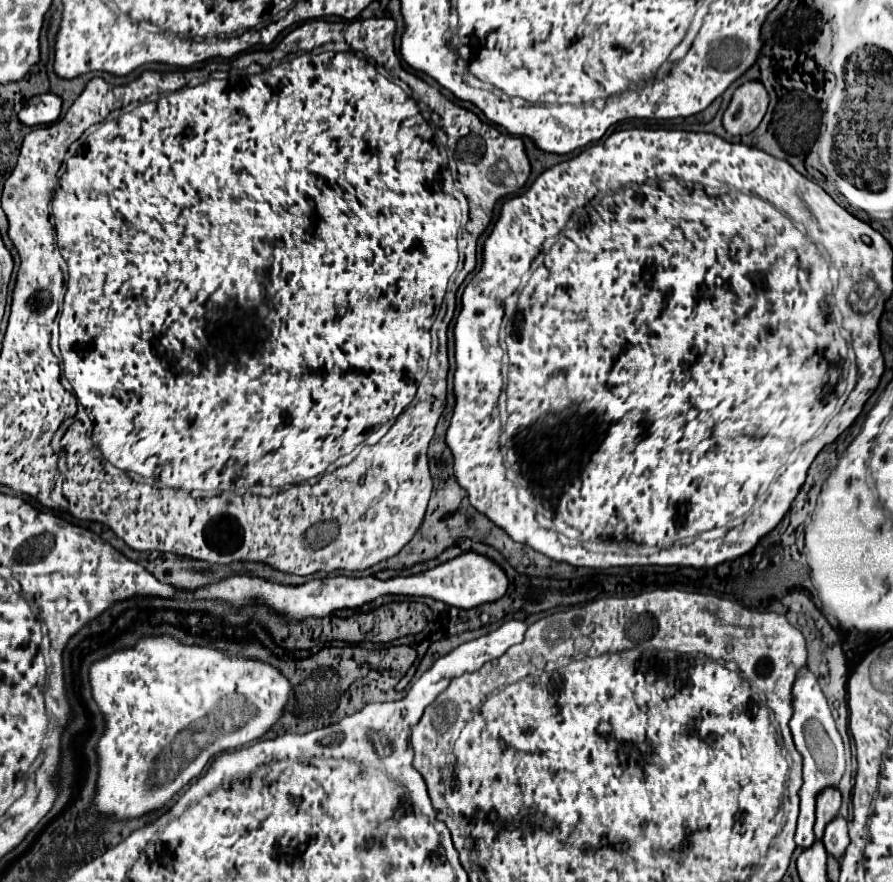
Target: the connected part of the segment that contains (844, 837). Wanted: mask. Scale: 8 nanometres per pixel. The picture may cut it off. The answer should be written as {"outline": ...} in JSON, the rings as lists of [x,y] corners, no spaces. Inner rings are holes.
{"outline":[[[837,815],[833,821],[827,823],[825,835],[823,835],[823,845],[825,845],[825,849],[827,849],[829,855],[835,855],[837,859],[841,859],[843,849],[849,845],[847,821],[841,815]]]}

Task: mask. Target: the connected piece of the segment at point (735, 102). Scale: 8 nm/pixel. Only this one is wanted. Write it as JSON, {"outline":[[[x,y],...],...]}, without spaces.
{"outline":[[[747,81],[735,89],[723,113],[723,127],[731,135],[747,135],[759,127],[769,105],[767,89],[761,81]]]}

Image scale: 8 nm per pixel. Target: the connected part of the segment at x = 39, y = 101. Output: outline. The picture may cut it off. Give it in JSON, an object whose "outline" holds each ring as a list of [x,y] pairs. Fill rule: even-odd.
{"outline":[[[43,93],[27,101],[27,105],[19,111],[19,121],[29,127],[45,125],[57,121],[59,113],[61,113],[61,97],[55,93]]]}

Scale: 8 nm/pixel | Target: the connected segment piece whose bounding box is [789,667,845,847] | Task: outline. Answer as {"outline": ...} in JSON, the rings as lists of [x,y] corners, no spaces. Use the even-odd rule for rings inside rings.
{"outline":[[[807,667],[797,671],[797,679],[793,683],[793,717],[789,721],[789,727],[795,739],[795,747],[803,757],[803,785],[799,791],[801,813],[797,821],[795,843],[801,847],[809,847],[815,841],[813,835],[815,793],[819,793],[819,789],[825,789],[827,785],[839,785],[839,779],[845,771],[845,753],[843,753],[843,739],[835,727],[827,699],[819,689],[817,677]]]}

